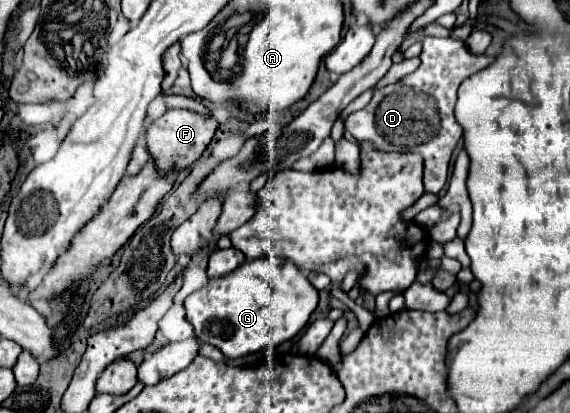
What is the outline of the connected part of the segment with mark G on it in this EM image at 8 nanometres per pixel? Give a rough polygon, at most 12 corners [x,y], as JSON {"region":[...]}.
{"region":[[215,250],[185,298],[195,336],[241,358],[295,338],[319,292],[291,262]]}

